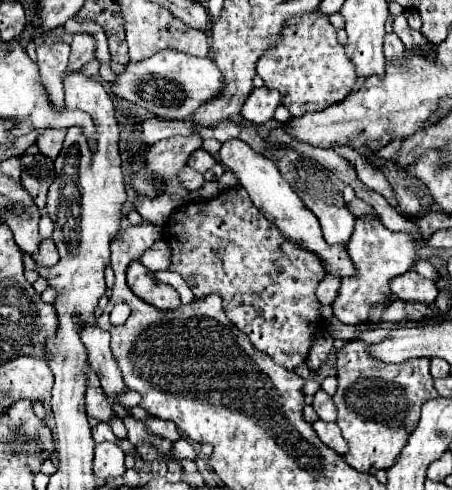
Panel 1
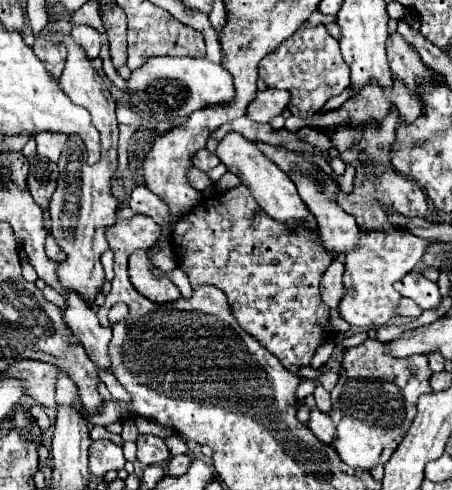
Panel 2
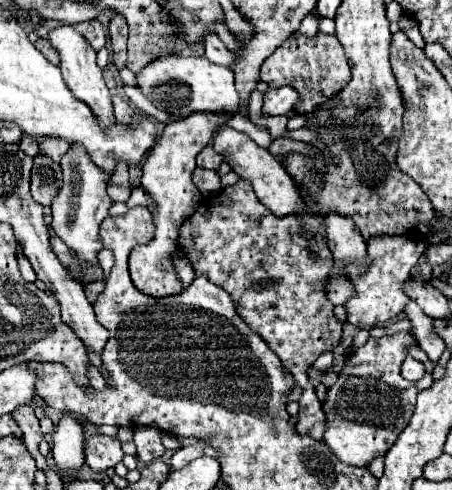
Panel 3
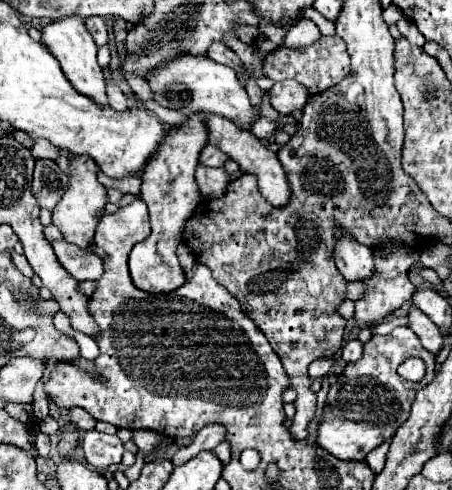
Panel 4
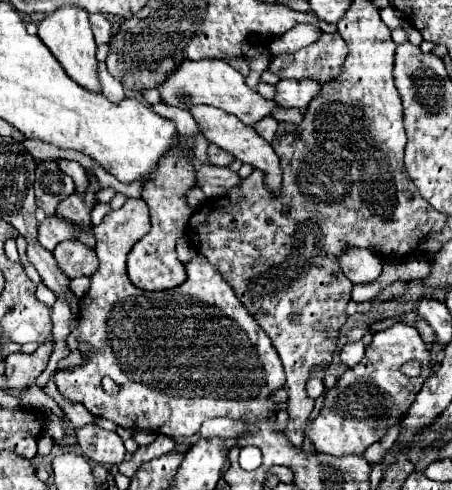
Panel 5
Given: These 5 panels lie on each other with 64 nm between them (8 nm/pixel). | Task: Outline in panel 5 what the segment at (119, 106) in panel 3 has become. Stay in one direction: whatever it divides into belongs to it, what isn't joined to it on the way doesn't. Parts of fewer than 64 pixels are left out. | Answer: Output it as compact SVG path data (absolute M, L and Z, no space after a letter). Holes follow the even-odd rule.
M98 62L98 80L100 80L100 86L102 86L102 94L112 100L112 102L118 102L124 98L124 86L112 78L106 70L106 64L104 62Z

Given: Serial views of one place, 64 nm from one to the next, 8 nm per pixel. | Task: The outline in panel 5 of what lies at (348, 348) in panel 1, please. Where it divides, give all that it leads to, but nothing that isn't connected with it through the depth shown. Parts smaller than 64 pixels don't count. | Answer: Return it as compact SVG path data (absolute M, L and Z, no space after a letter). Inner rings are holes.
M398 322L388 330L376 332L372 344L366 346L364 360L338 378L338 384L326 392L320 414L304 424L304 438L308 438L320 454L362 454L370 444L382 440L396 418L406 414L424 380L432 374L428 368L430 352L424 348L416 328ZM410 360L422 364L422 372L416 378L400 372L400 366Z

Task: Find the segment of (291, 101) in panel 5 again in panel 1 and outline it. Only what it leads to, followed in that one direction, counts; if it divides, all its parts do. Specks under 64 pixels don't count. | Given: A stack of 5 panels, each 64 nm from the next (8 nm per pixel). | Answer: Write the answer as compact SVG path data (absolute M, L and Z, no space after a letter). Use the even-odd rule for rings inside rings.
M254 88L252 94L248 96L248 100L244 102L242 108L242 118L256 122L256 124L264 124L268 120L272 120L276 108L282 104L282 94L278 90L270 90L270 88Z

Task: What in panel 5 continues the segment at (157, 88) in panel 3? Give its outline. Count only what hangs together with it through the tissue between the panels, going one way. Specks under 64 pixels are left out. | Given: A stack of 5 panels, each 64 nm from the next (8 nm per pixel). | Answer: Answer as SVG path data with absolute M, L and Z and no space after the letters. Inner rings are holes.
M188 60L184 62L184 66L172 72L172 76L168 76L164 86L160 86L158 90L166 104L172 104L184 110L188 110L192 104L216 106L228 114L234 114L248 126L254 126L262 118L272 116L272 110L278 108L274 100L266 100L256 90L248 88L244 76L238 70L234 70L228 62L222 62L222 60L198 60L198 62Z

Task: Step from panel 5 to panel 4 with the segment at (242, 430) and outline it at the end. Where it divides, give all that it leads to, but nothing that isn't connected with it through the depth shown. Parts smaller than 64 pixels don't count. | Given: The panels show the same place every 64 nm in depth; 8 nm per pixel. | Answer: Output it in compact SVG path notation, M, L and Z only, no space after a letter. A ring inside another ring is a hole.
M208 424L208 426L204 426L204 428L196 434L194 442L192 442L188 448L182 448L182 450L176 452L176 456L172 458L174 466L184 464L184 462L186 462L188 458L192 458L196 452L216 448L216 446L224 440L224 436L226 436L226 426L224 426L224 424Z

